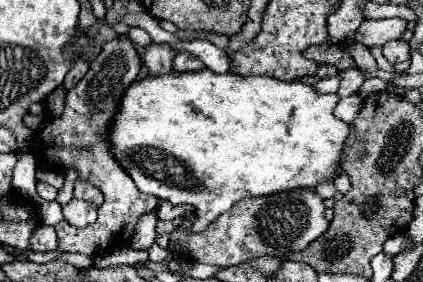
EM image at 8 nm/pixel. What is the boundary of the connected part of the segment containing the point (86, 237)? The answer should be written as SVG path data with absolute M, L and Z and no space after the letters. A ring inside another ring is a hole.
M128 37L110 41L90 63L90 69L82 77L82 81L66 93L64 113L48 123L42 131L34 133L34 137L30 139L30 151L42 167L60 167L64 171L76 169L78 179L92 183L104 195L96 223L86 229L76 229L66 221L60 221L56 225L60 251L96 255L114 247L126 247L136 231L140 217L156 207L156 197L138 191L136 183L132 183L132 177L124 171L124 167L120 167L120 163L112 155L110 143L110 127L114 117L118 115L122 95L132 85L138 71L140 61L132 41Z

